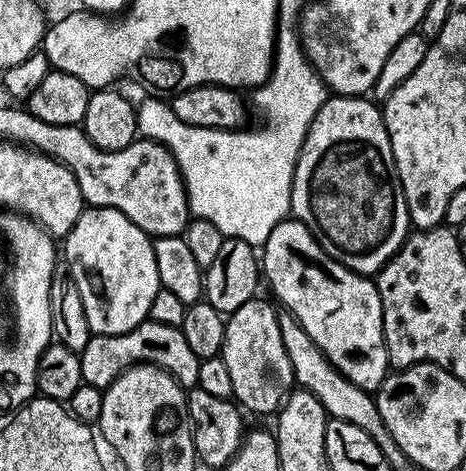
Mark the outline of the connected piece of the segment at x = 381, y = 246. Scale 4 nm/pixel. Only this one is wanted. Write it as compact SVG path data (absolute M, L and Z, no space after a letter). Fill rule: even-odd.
M331 95L323 102L305 135L305 143L295 164L291 213L294 220L300 221L316 237L330 257L354 273L375 275L403 245L411 225L411 216L397 175L393 147L385 131L383 110L374 100L367 100L371 99L366 96Z

